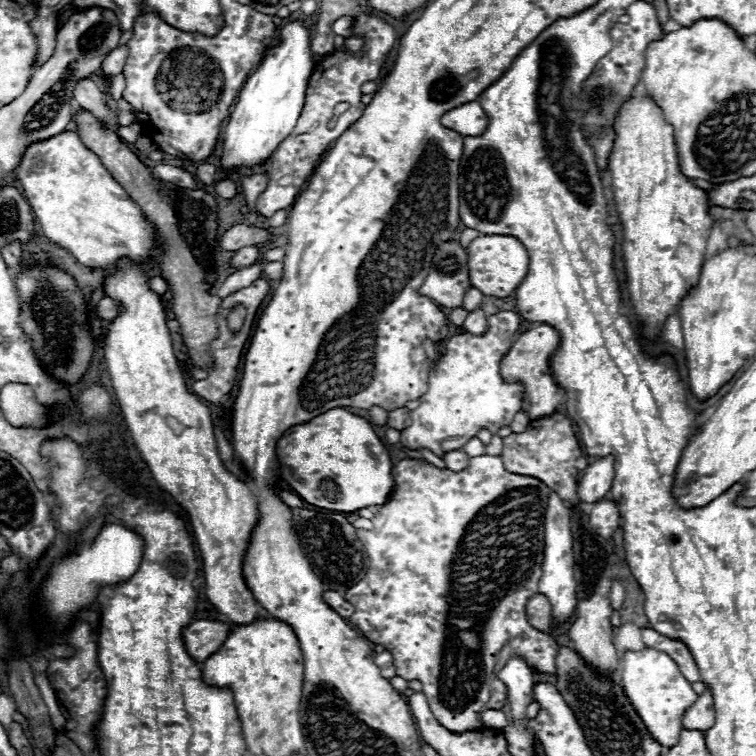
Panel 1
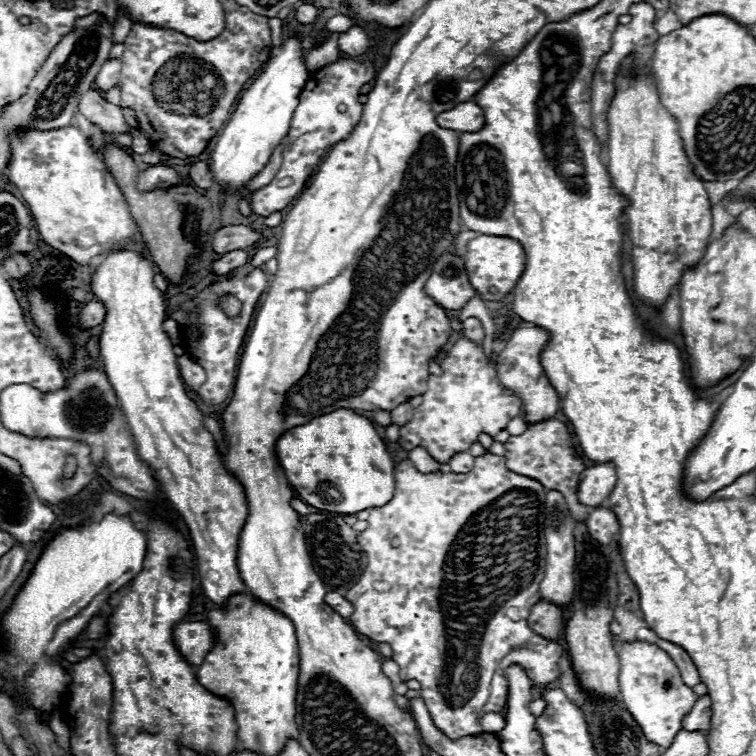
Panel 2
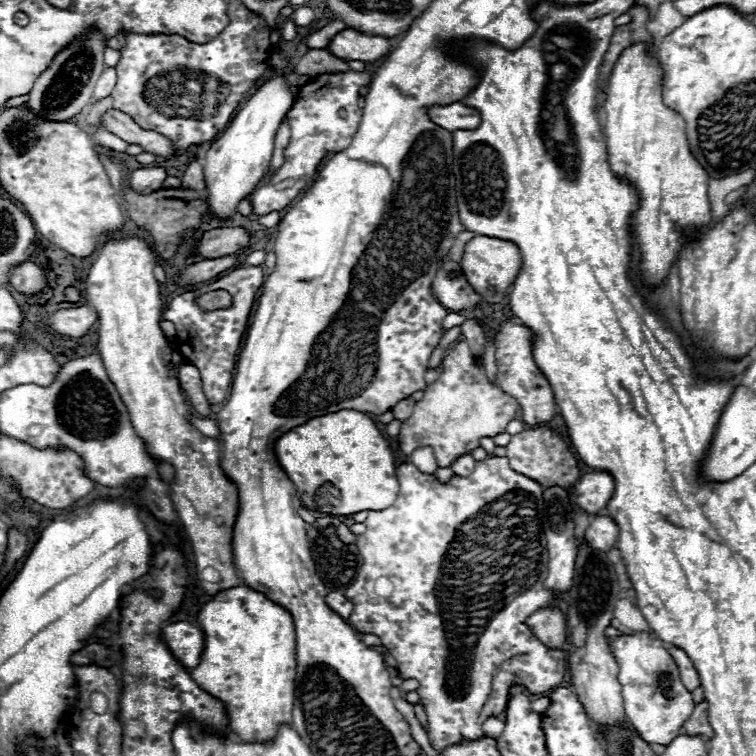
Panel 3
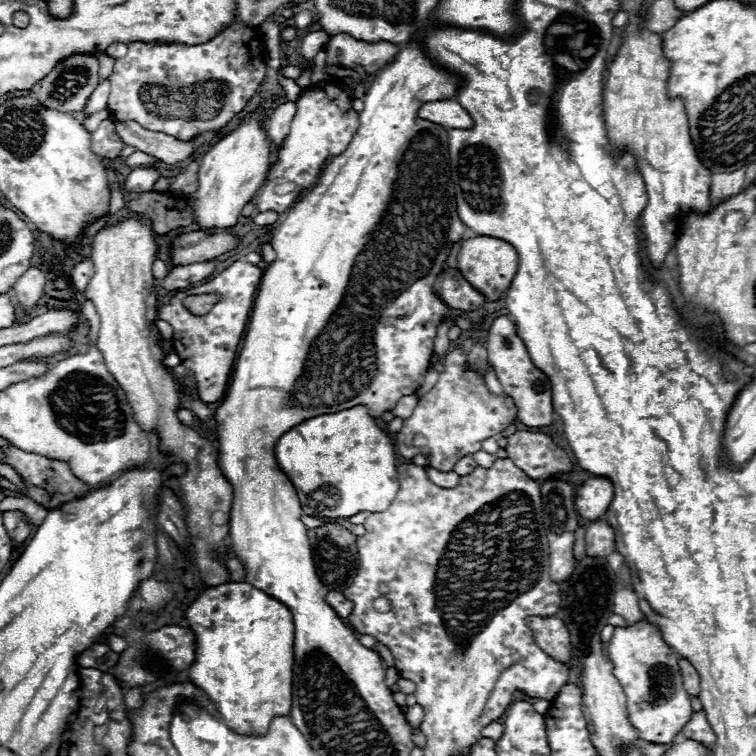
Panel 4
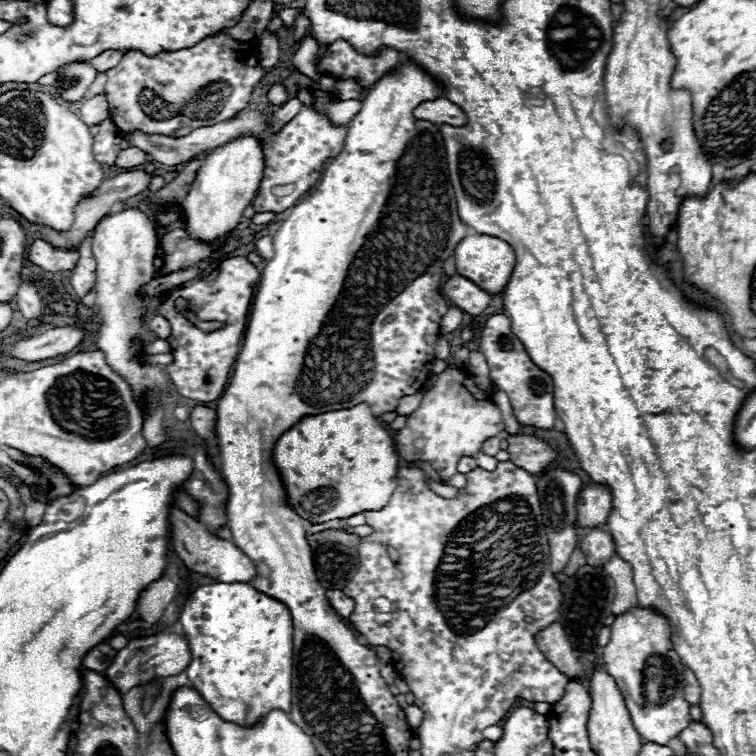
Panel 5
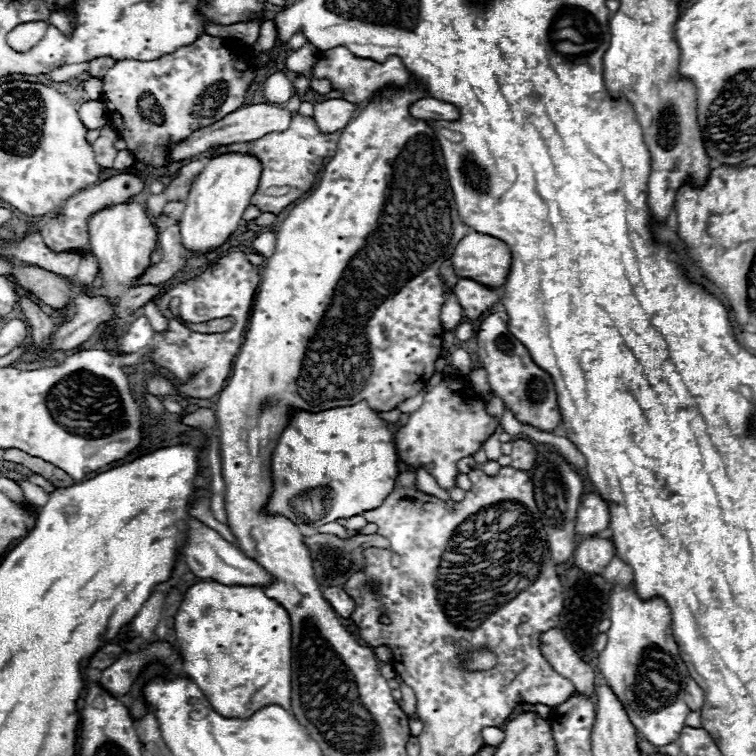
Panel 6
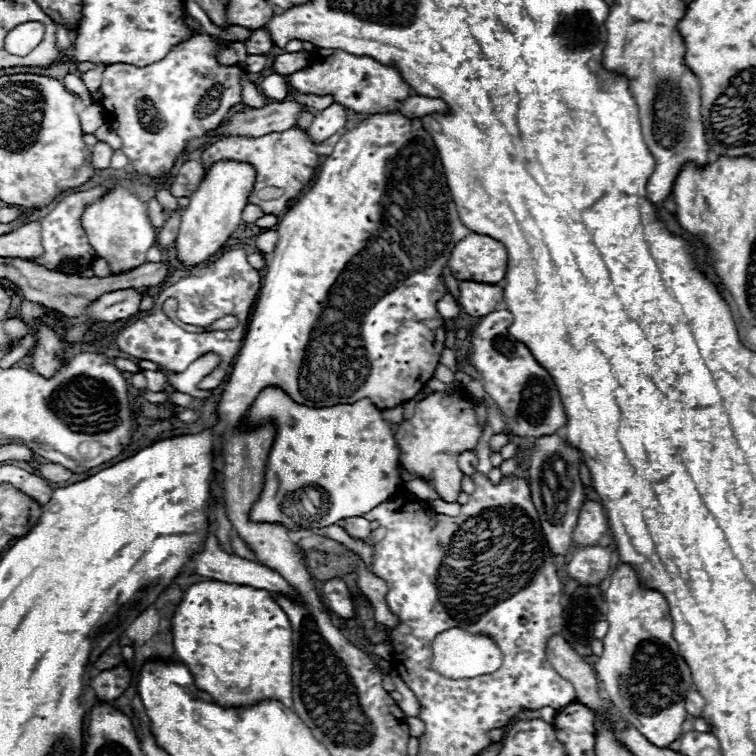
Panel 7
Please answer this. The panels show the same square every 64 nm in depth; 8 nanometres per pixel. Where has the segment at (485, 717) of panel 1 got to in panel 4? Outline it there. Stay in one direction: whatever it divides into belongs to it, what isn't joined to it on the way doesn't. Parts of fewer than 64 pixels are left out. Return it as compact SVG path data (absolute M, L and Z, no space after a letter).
M490 722L488 726L482 728L482 736L492 738L492 740L498 740L502 736L502 732L504 732L504 726L500 722Z

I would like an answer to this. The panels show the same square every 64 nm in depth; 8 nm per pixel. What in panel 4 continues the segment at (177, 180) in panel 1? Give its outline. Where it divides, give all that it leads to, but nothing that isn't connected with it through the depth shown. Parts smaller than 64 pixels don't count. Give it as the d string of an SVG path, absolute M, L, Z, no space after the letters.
M134 168L126 180L124 180L124 188L126 190L132 190L136 194L144 194L144 192L152 192L154 190L154 184L158 182L160 178L160 172L156 168Z

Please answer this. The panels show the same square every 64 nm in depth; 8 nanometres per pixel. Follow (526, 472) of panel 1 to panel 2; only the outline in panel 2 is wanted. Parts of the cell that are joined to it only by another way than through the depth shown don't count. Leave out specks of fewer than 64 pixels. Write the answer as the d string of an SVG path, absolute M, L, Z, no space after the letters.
M544 420L544 422L536 422L530 424L528 430L520 436L510 436L508 442L504 442L504 458L506 458L506 468L510 472L528 476L538 480L546 490L558 490L562 492L568 510L572 512L572 516L576 520L586 520L588 518L588 510L578 502L576 498L576 486L580 480L580 472L586 468L582 458L578 456L572 436L568 432L568 426L560 420Z

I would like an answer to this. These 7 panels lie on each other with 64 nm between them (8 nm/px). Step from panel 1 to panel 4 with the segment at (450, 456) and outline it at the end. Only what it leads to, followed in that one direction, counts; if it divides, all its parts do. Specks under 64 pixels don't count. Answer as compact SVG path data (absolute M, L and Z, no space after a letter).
M464 456L464 458L460 458L460 460L454 464L454 472L456 472L458 476L470 474L474 468L476 468L476 462L474 462L472 456Z

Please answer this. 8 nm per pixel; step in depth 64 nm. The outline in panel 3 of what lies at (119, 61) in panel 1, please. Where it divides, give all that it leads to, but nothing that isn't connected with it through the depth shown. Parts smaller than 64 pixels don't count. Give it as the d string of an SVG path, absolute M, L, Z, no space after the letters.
M114 66L112 68L104 68L104 72L100 74L100 78L98 78L96 86L94 86L94 98L96 100L106 98L112 92L114 84L116 84L116 68Z

